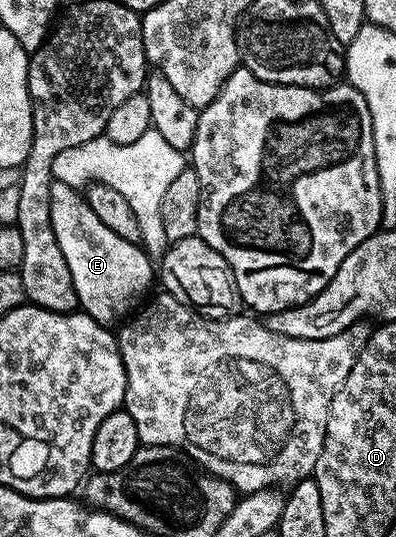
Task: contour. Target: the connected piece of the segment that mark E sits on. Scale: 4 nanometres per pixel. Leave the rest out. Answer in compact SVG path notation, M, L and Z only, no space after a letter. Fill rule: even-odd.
M52 180L49 185L51 227L55 239L62 248L63 257L70 268L72 282L75 283L76 295L80 308L89 317L104 325L126 318L137 306L139 299L146 293L152 281L155 281L155 267L152 258L138 244L119 237L115 231L104 226L95 216L84 196L72 185Z

